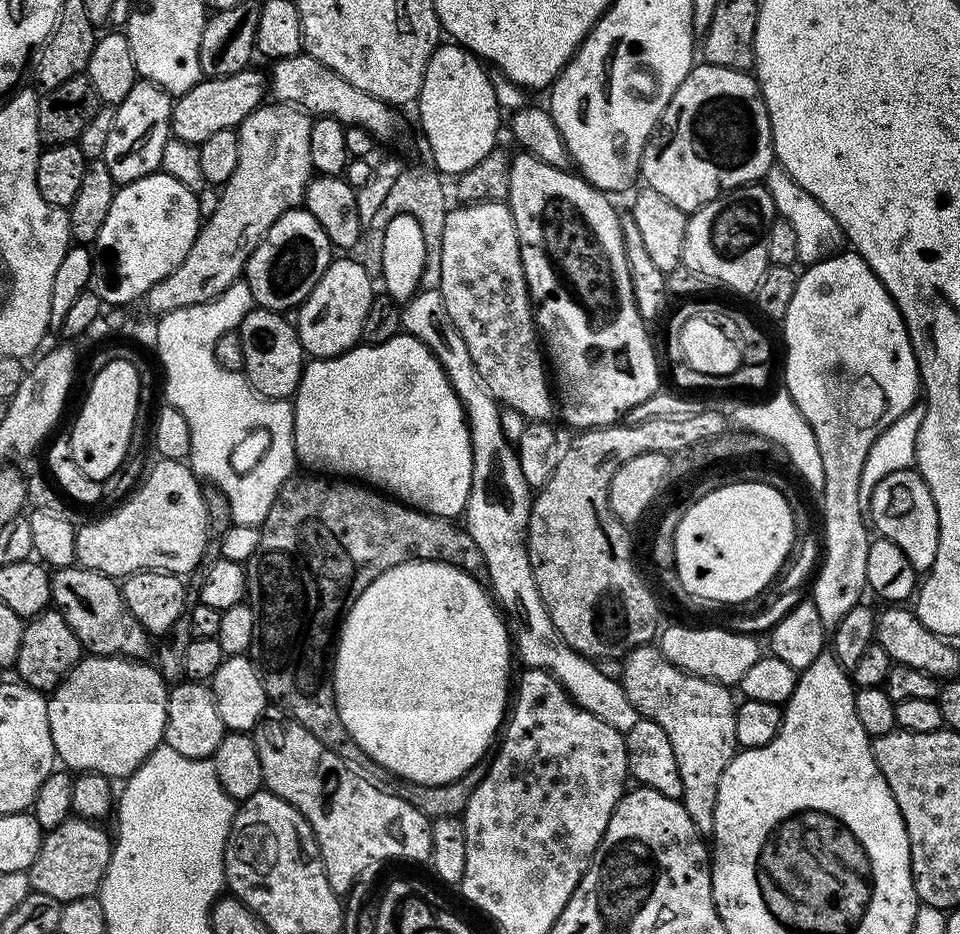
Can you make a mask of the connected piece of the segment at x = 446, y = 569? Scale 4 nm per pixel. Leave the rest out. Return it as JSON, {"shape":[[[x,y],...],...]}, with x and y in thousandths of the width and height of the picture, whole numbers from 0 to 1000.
{"shape":[[[425,600],[421,604],[402,610],[394,619],[390,619],[390,623],[385,623],[385,627],[377,632],[377,636],[353,669],[352,688],[348,694],[348,714],[345,716],[345,722],[356,777],[360,777],[366,796],[370,800],[372,797],[390,817],[397,818],[402,825],[418,831],[416,833],[418,836],[431,839],[468,839],[470,835],[485,829],[495,818],[505,813],[504,804],[508,800],[509,802],[514,800],[526,774],[527,759],[531,754],[531,732],[529,737],[531,677],[518,648],[510,641],[505,626],[503,624],[500,626],[496,620],[497,618],[491,612],[483,612],[479,608],[455,600]]]}

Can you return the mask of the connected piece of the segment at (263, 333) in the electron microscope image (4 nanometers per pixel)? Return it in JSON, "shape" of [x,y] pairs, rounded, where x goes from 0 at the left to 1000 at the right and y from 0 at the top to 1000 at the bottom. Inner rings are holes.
{"shape":[[[264,329],[261,334],[248,349],[252,362],[252,376],[256,379],[253,401],[257,403],[258,410],[263,412],[266,420],[273,424],[279,424],[283,428],[300,428],[307,425],[308,414],[317,399],[319,378],[313,368],[313,358],[303,346],[296,344],[297,339],[291,334],[282,334],[280,330]]]}

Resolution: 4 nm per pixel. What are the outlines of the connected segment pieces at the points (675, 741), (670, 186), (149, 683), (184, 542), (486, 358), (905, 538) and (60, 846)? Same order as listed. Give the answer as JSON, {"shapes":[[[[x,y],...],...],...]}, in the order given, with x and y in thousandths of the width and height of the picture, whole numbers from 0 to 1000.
{"shapes":[[[[683,692],[661,694],[659,698],[649,703],[648,710],[650,712],[648,731],[652,739],[652,747],[656,747],[656,752],[670,770],[685,773],[685,777],[694,782],[694,790],[698,790],[702,813],[706,815],[706,829],[710,829],[708,857],[715,863],[715,872],[719,872],[719,880],[723,880],[723,884],[730,893],[741,892],[744,884],[744,863],[748,859],[748,837],[752,837],[756,820],[760,820],[769,804],[765,786],[769,749],[764,738],[757,732],[749,732],[746,728],[736,728],[721,719],[711,719],[709,715],[699,711]]],[[[729,66],[702,96],[685,140],[671,158],[667,188],[674,200],[720,229],[764,201],[795,194],[804,179],[802,122],[786,80]]],[[[89,701],[83,710],[72,719],[71,725],[49,746],[50,751],[50,768],[52,769],[52,786],[56,794],[56,803],[58,804],[58,813],[68,823],[74,824],[79,829],[90,827],[100,827],[103,831],[114,833],[132,833],[148,820],[148,816],[152,816],[152,812],[161,803],[171,797],[171,783],[173,782],[173,756],[175,755],[176,733],[171,730],[166,722],[163,713],[154,709],[147,709],[142,704],[130,704],[127,702],[97,702]]],[[[167,493],[153,502],[148,517],[118,546],[97,561],[83,561],[79,566],[79,599],[82,607],[97,608],[108,617],[128,619],[139,612],[177,612],[197,615],[210,604],[216,589],[216,546],[211,537],[209,515],[195,496]]],[[[503,214],[497,218],[468,222],[460,252],[459,289],[458,314],[465,323],[465,336],[469,336],[469,345],[477,349],[477,358],[481,358],[481,366],[485,366],[485,375],[490,375],[490,383],[514,426],[524,436],[540,439],[547,451],[574,451],[577,420],[573,414],[573,398],[556,346],[556,327],[546,303],[540,246],[528,217]]],[[[941,501],[923,507],[923,512],[919,512],[919,516],[910,520],[907,531],[903,532],[902,544],[906,549],[907,564],[911,569],[914,565],[920,577],[931,580],[935,589],[948,597],[948,606],[952,606],[955,613],[963,615],[970,610],[977,593],[979,560],[973,533],[957,505]]],[[[73,876],[49,892],[43,898],[40,919],[35,919],[28,931],[33,954],[48,957],[63,965],[64,969],[72,968],[77,961],[101,958],[117,918],[118,906],[114,892],[111,895],[104,885],[103,881],[94,878]]]]}

